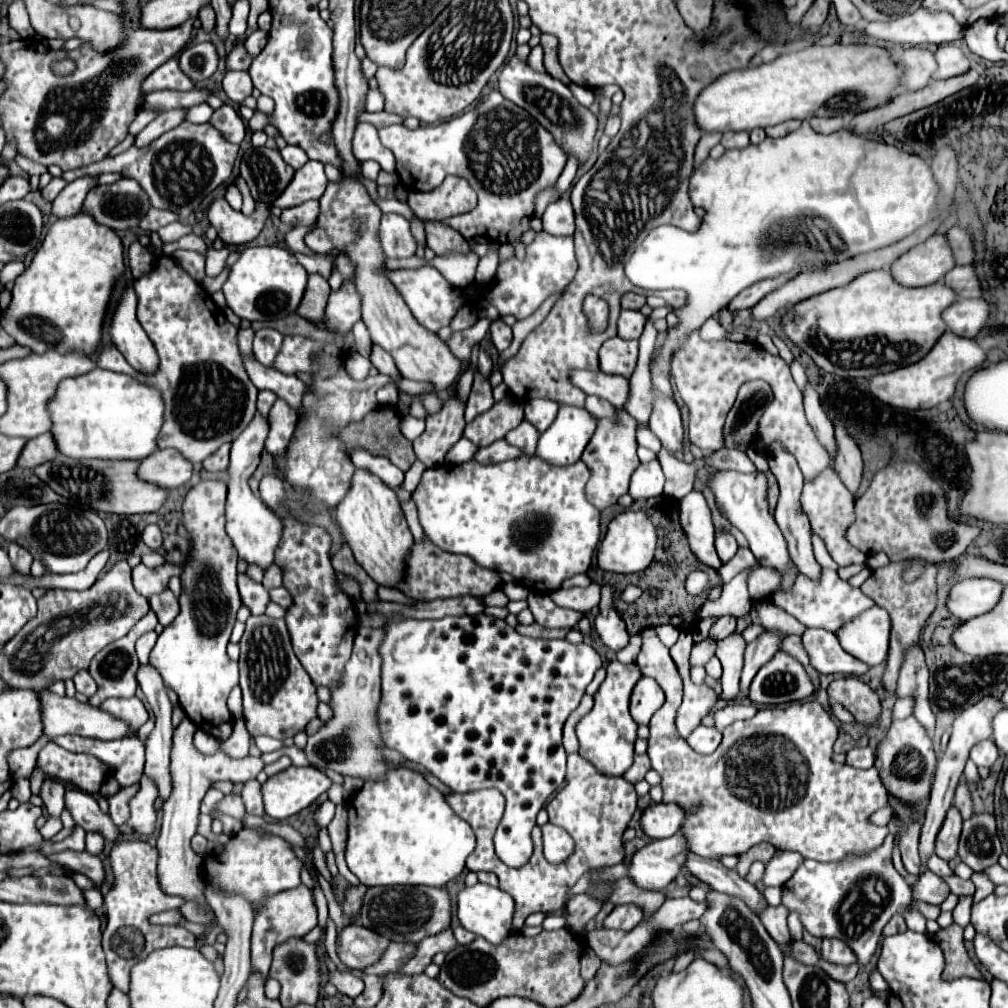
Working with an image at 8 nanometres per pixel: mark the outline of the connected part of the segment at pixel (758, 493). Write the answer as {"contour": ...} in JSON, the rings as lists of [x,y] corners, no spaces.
{"contour":[[[727,469],[725,471],[713,471],[707,477],[707,487],[713,493],[715,503],[723,511],[725,519],[747,537],[749,549],[753,551],[753,555],[759,557],[763,561],[763,565],[783,571],[783,583],[779,589],[791,587],[797,579],[797,571],[795,571],[795,565],[789,561],[791,557],[787,555],[785,539],[783,539],[783,535],[779,535],[779,527],[777,527],[777,523],[769,511],[765,473],[755,471],[755,473],[747,475],[747,473],[739,473],[739,471],[727,471]]]}

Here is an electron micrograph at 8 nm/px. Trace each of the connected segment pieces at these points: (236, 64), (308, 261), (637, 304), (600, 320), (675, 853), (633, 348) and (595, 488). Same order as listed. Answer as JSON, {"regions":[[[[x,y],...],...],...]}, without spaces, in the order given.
{"regions":[[[[246,36],[237,38],[237,45],[232,47],[229,57],[226,57],[227,70],[248,71],[251,65],[251,56],[247,53],[244,42]]],[[[295,253],[297,261],[307,269],[307,273],[318,273],[328,279],[332,273],[332,264],[323,254],[303,255]]],[[[625,293],[621,297],[621,307],[623,309],[641,309],[645,305],[645,297],[637,293]]],[[[587,295],[583,301],[583,313],[585,313],[585,317],[595,333],[601,333],[607,329],[609,305],[603,299],[599,299],[595,295]]],[[[681,833],[651,841],[631,857],[627,877],[643,891],[663,891],[683,869],[687,849]]],[[[621,337],[607,339],[599,351],[599,367],[603,373],[631,377],[637,363],[637,341],[623,341]]],[[[625,411],[619,413],[619,423],[611,423],[609,419],[599,421],[599,429],[585,447],[581,461],[589,467],[591,477],[585,487],[587,501],[597,507],[599,511],[611,507],[617,503],[617,499],[625,493],[629,493],[629,479],[633,471],[639,467],[639,457],[637,457],[637,441],[635,441],[635,419],[627,415]]]]}

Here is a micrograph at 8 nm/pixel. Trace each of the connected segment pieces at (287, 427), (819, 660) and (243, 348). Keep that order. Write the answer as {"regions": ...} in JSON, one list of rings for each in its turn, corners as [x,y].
{"regions":[[[[277,399],[269,411],[271,429],[269,429],[269,437],[265,443],[265,449],[271,455],[283,455],[287,451],[289,441],[291,441],[293,431],[295,431],[295,423],[297,423],[295,409],[287,407],[287,403]]],[[[807,629],[803,635],[803,645],[811,657],[811,665],[823,675],[865,675],[871,669],[867,663],[849,655],[831,631]]],[[[251,327],[239,329],[239,333],[237,333],[237,345],[239,345],[239,351],[241,351],[241,355],[245,355],[245,357],[253,355],[253,353],[251,353],[251,341],[253,341],[253,335],[255,335],[255,331],[253,331]]]]}

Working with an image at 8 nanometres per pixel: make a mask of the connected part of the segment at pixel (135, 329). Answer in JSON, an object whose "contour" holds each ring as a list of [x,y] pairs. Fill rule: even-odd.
{"contour":[[[129,285],[115,309],[109,333],[117,349],[123,353],[123,357],[135,371],[153,375],[159,369],[159,357],[151,339],[147,339],[147,333],[135,317],[135,307],[137,299],[133,287]]]}

